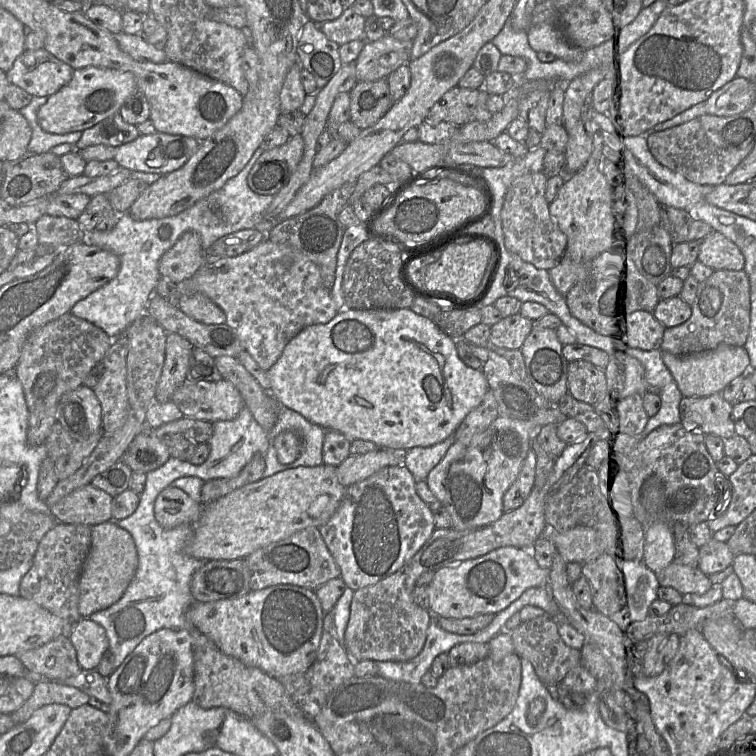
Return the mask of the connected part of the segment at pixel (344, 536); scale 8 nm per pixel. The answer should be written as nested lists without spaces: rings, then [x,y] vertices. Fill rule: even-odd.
[[[405,466],[384,467],[346,488],[336,512],[319,527],[346,587],[354,591],[390,576],[431,537],[436,529],[433,512],[417,495],[415,484],[413,475]]]

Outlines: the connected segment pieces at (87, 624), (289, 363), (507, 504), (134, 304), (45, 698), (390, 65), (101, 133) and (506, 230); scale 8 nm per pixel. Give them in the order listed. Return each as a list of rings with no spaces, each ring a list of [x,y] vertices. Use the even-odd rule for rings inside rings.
[[[81,618],[68,635],[75,650],[77,661],[83,670],[94,670],[103,653],[109,648],[106,630],[89,618]]]
[[[410,308],[393,310],[358,310],[344,309],[326,324],[311,325],[299,332],[285,346],[280,358],[267,371],[271,383],[271,394],[282,406],[294,410],[309,422],[324,430],[334,430],[349,440],[365,440],[373,442],[380,449],[407,450],[415,447],[429,447],[450,437],[462,420],[473,409],[478,407],[489,390],[486,376],[481,369],[467,366],[459,357],[456,341],[444,333],[433,321],[418,315]]]
[[[529,449],[516,480],[503,496],[502,503],[504,513],[519,508],[527,499],[534,486],[535,468],[536,455],[531,449]]]
[[[259,147],[241,172],[228,180],[221,189],[175,216],[137,221],[129,213],[123,213],[118,216],[117,223],[110,232],[95,230],[85,232],[82,242],[117,255],[120,268],[114,279],[78,301],[70,313],[94,324],[111,339],[115,339],[121,336],[129,325],[146,315],[147,304],[162,278],[158,269],[160,259],[184,232],[197,232],[205,252],[219,238],[239,230],[256,229],[267,235],[276,221],[265,220],[264,212],[272,203],[274,196],[256,194],[247,183],[250,170],[263,152],[265,151]]]
[[[45,681],[35,684],[31,697],[16,711],[11,713],[15,725],[22,724],[43,706],[49,704],[63,704],[71,709],[88,704],[107,713],[109,705],[106,705],[78,688],[67,686],[61,682]]]
[[[388,33],[374,42],[365,42],[355,61],[359,82],[387,78],[393,71],[410,61],[411,40],[397,40]]]
[[[118,111],[93,127],[82,131],[82,136],[76,142],[75,147],[82,149],[100,144],[119,147],[135,140],[139,135],[136,125],[125,122]]]
[[[543,172],[516,178],[506,192],[500,217],[507,250],[536,268],[548,271],[563,257],[567,237],[550,216],[549,203],[545,199],[547,179]]]

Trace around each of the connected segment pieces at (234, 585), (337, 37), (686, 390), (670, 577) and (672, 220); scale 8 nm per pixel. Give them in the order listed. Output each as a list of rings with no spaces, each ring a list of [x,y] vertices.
[[[242,558],[205,561],[191,580],[191,593],[197,602],[239,598],[250,591],[249,570]]]
[[[348,7],[337,19],[314,24],[330,41],[340,46],[355,40],[365,42],[365,21],[364,16],[355,12],[352,7]]]
[[[719,345],[713,350],[683,356],[662,351],[662,359],[683,397],[720,394],[732,380],[739,375],[746,375],[751,370],[749,355],[743,346]]]
[[[676,562],[656,572],[660,586],[671,586],[683,595],[702,595],[713,586],[708,575],[698,567]]]
[[[661,205],[660,213],[663,226],[668,231],[673,246],[683,242],[702,241],[714,231],[709,224],[694,219],[683,209]]]

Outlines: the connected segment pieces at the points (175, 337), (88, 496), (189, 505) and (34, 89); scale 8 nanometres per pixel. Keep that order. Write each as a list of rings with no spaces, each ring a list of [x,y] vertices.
[[[167,333],[165,345],[165,361],[159,379],[155,401],[166,403],[185,381],[189,368],[192,344],[176,333]]]
[[[88,484],[51,506],[50,511],[60,523],[93,526],[112,521],[112,501],[108,493]]]
[[[176,487],[162,490],[155,499],[154,516],[158,524],[172,529],[183,524],[195,526],[202,514],[202,504]]]
[[[44,48],[25,50],[6,72],[10,84],[32,96],[49,97],[67,85],[74,69]]]

